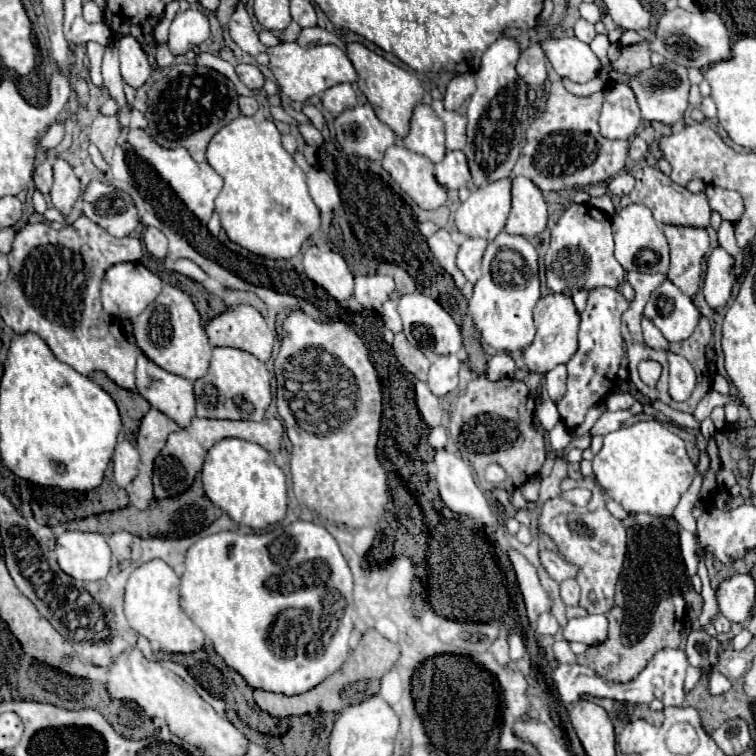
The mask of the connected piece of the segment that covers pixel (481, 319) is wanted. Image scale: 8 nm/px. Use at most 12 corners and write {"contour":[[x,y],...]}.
{"contour":[[522,235],[486,247],[470,313],[496,351],[536,335],[538,253]]}

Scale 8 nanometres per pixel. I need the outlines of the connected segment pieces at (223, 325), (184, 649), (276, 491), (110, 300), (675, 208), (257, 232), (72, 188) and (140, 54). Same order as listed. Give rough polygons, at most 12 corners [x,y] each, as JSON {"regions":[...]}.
{"regions":[[[250,305],[212,319],[212,347],[242,349],[260,361],[272,355],[274,335]],[[162,559],[134,569],[130,627],[168,653],[194,653],[204,633],[178,603]],[[256,443],[206,455],[208,499],[238,525],[286,517],[286,475]],[[118,263],[102,281],[104,311],[134,319],[162,291],[142,263]],[[654,167],[636,171],[632,203],[664,225],[708,227],[704,193]],[[240,115],[206,159],[224,179],[207,224],[258,257],[318,231],[306,175],[272,121]],[[64,159],[54,161],[52,205],[68,215],[80,181]],[[134,37],[116,41],[122,79],[140,89],[152,67]]]}

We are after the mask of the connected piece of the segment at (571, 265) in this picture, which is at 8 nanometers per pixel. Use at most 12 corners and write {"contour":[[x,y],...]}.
{"contour":[[572,203],[552,229],[552,293],[618,289],[610,217]]}

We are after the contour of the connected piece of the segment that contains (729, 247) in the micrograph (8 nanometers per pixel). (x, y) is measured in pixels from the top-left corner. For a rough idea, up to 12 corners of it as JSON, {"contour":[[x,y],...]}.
{"contour":[[722,221],[718,229],[720,247],[736,255],[740,247],[734,239],[734,225]]}

